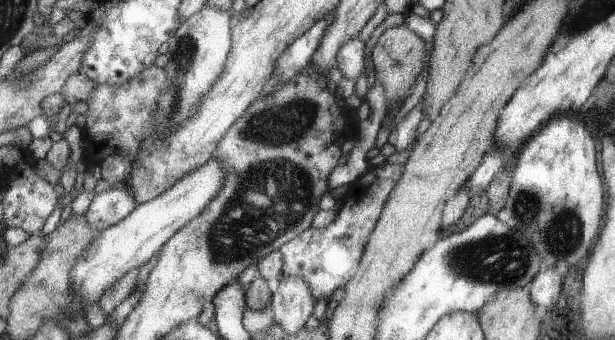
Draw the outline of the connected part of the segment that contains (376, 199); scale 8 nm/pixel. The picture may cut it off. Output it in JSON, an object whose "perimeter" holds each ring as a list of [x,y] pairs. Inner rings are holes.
{"perimeter":[[[388,160],[380,165],[369,166],[368,169],[349,186],[341,202],[336,207],[333,220],[325,227],[315,228],[309,226],[284,246],[279,248],[283,256],[283,268],[277,276],[275,286],[285,276],[303,278],[312,288],[312,295],[320,298],[331,298],[338,288],[344,286],[359,270],[361,259],[364,256],[365,247],[369,236],[376,230],[377,220],[388,203],[389,195],[395,190],[404,174],[404,165],[401,163],[390,164]]]}

